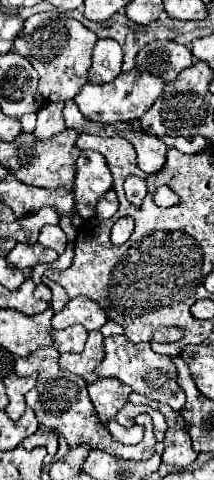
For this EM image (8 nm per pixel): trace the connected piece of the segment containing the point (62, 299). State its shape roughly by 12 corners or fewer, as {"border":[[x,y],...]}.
{"border":[[44,280],[54,292],[54,312],[68,304],[68,294],[52,280]]}

